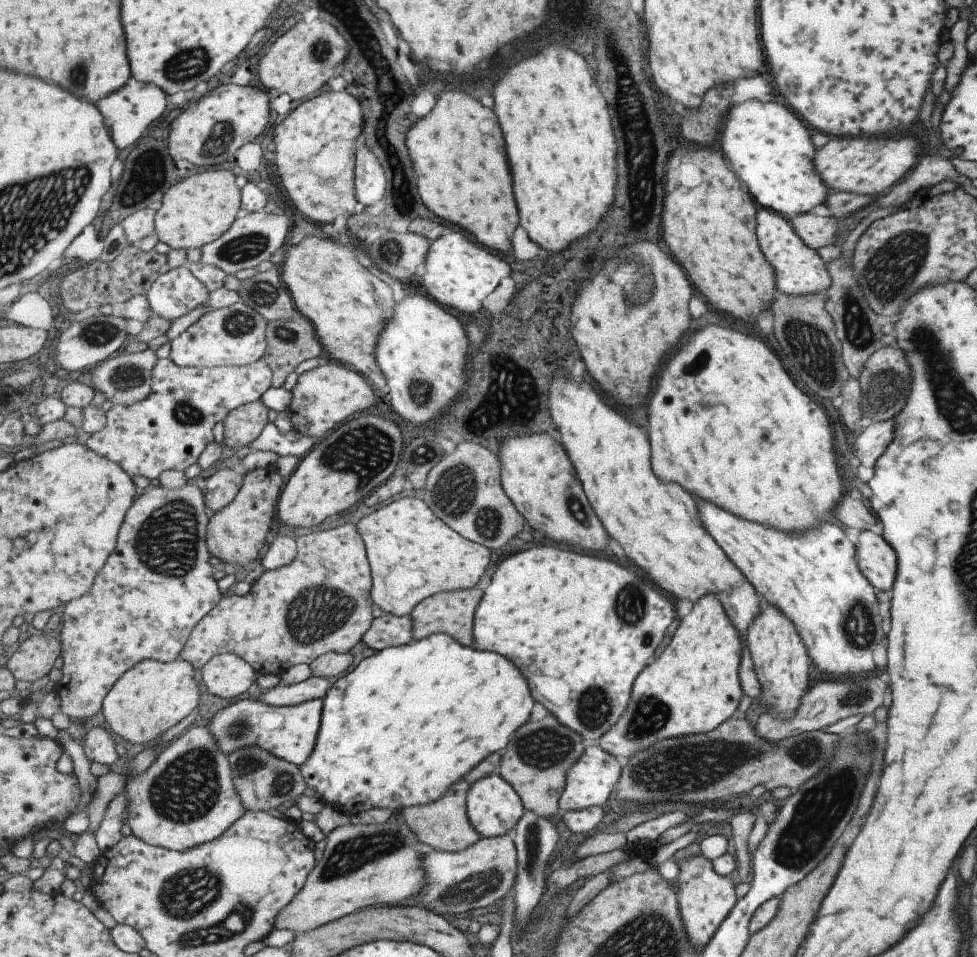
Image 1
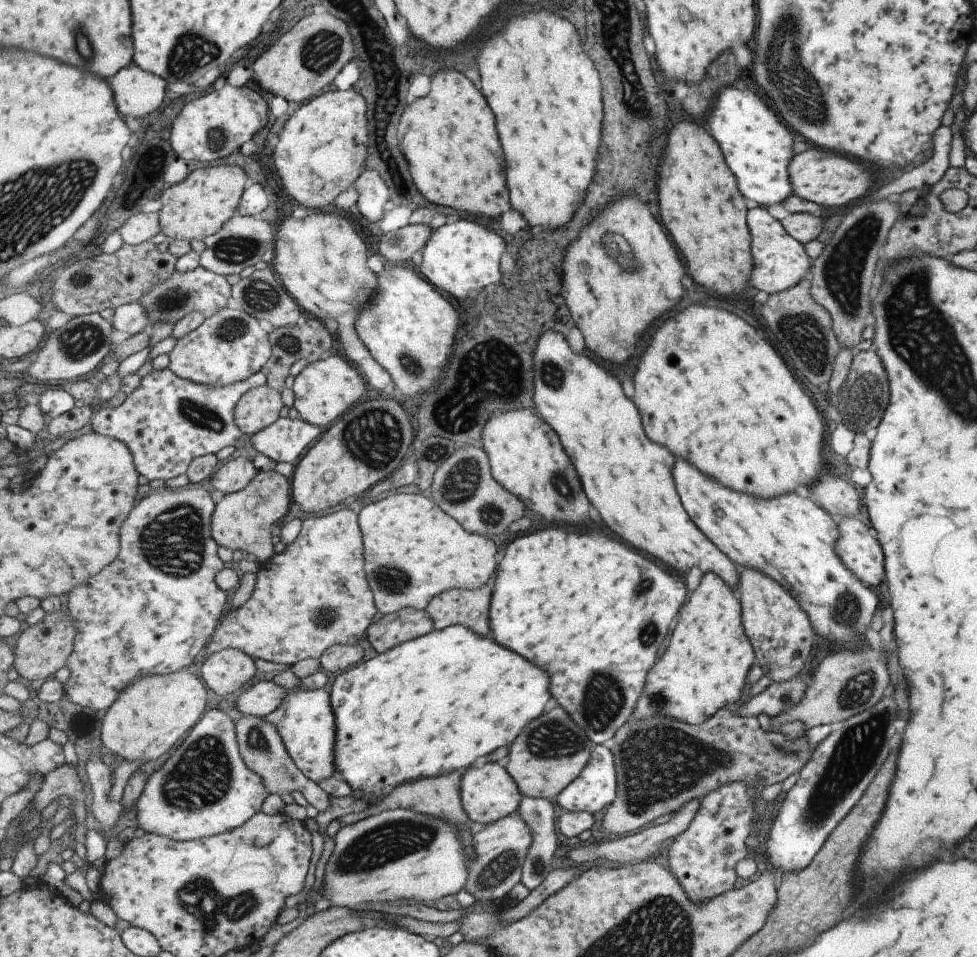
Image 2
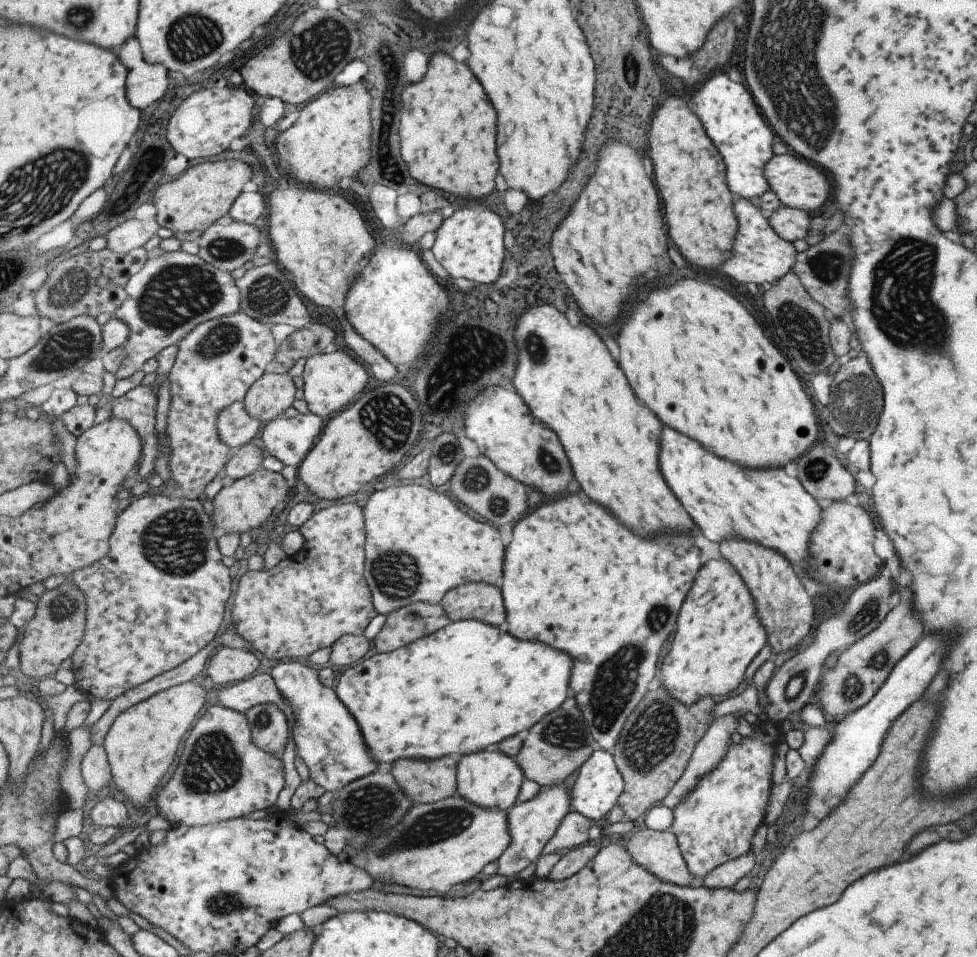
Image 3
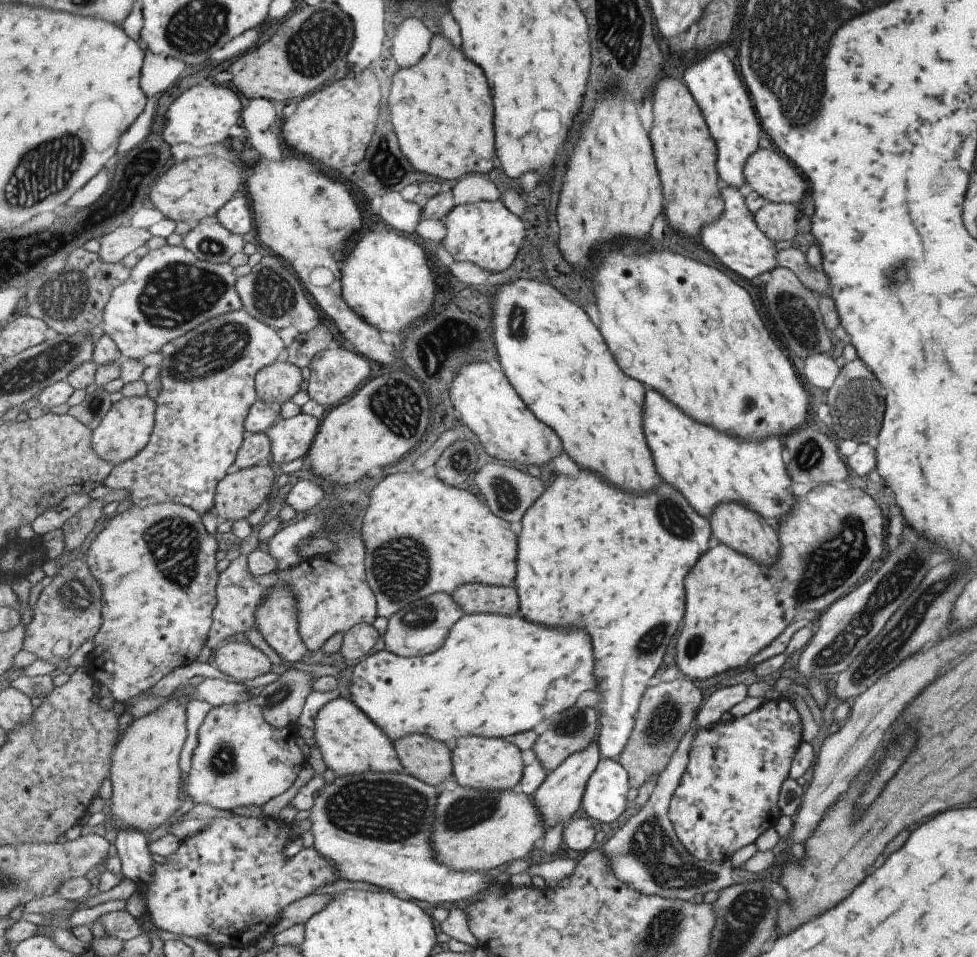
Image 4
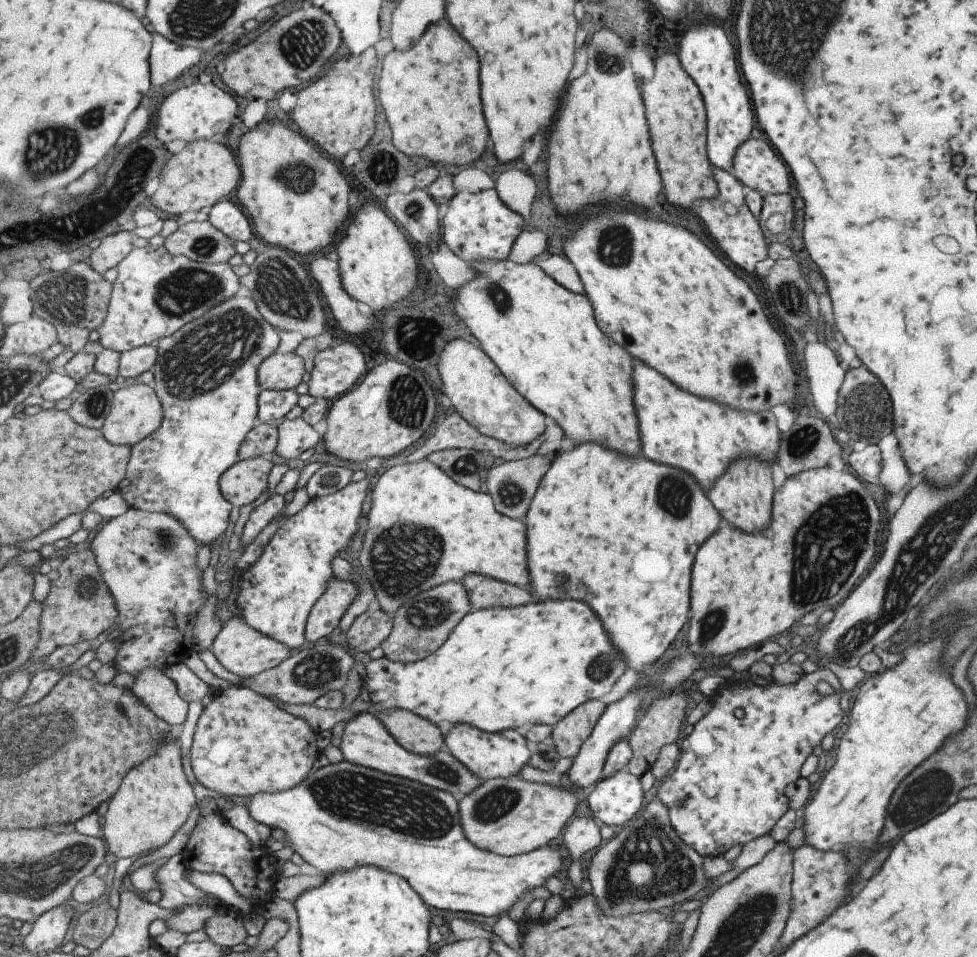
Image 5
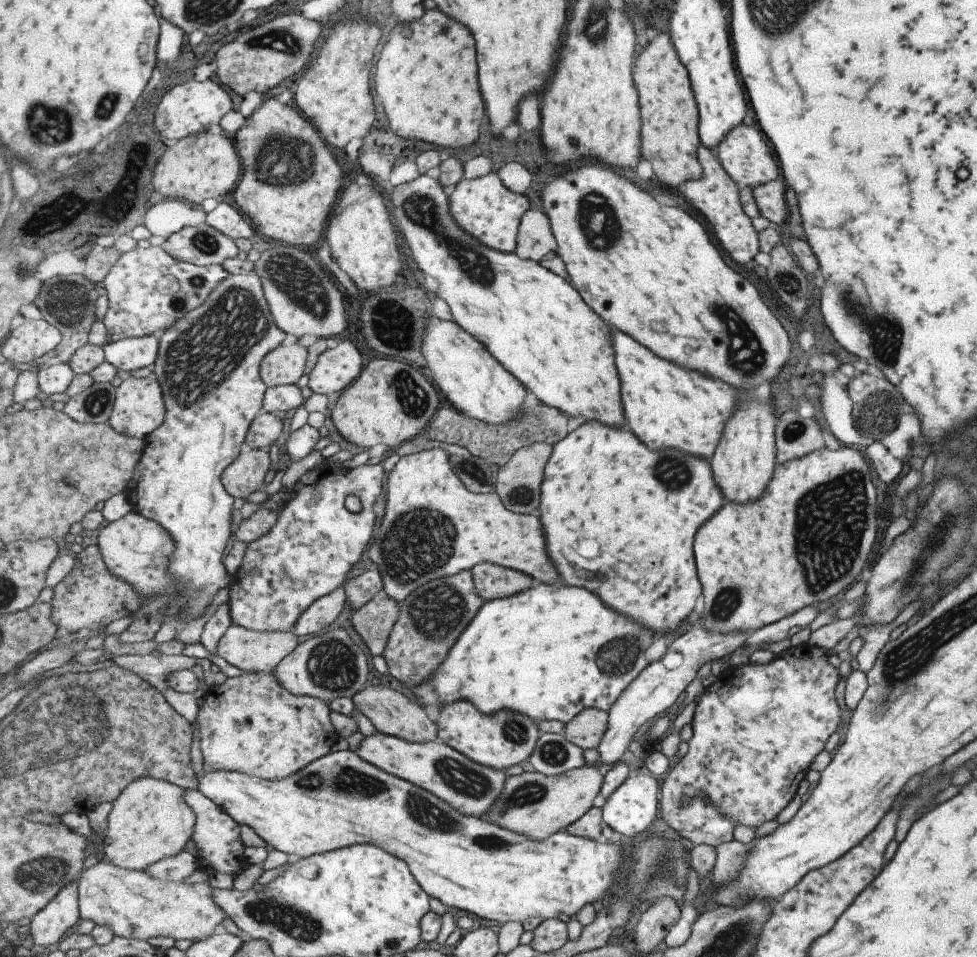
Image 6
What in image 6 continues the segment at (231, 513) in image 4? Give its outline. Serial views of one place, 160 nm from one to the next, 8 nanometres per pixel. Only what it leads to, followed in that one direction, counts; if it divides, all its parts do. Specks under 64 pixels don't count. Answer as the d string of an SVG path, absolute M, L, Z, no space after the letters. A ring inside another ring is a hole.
M251 449L225 469L223 481L225 488L234 497L249 498L257 490L263 490L265 478L271 470L271 458L267 450Z

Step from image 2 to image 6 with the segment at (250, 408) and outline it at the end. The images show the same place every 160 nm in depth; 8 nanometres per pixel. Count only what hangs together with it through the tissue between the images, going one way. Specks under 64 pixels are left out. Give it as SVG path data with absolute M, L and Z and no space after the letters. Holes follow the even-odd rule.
M281 345L265 357L261 366L261 378L269 387L297 384L306 374L308 356L309 351L305 345Z

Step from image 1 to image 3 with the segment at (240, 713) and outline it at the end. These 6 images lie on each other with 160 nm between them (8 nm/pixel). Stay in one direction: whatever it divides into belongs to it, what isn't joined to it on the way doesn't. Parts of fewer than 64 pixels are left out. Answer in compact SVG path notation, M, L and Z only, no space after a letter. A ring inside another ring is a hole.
M285 660L279 662L270 673L293 710L295 756L303 760L310 772L309 778L314 783L337 794L348 784L379 768L379 763L365 744L357 719L346 704L339 700L336 689L321 684L318 670L295 660Z

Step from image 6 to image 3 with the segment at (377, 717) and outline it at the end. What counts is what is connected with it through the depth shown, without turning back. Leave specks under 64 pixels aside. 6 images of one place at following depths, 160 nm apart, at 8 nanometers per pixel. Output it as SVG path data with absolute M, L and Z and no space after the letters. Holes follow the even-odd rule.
M456 756L434 761L401 759L392 765L396 781L413 805L436 803L458 795L458 763Z

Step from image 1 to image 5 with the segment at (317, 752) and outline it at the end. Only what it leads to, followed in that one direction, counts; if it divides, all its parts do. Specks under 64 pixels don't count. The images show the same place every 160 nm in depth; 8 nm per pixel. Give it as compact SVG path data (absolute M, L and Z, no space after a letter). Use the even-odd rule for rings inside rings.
M559 600L559 602L545 602L545 604L535 602L535 604L526 604L520 607L493 607L472 611L456 626L456 630L449 635L448 642L436 653L412 663L393 662L386 656L370 660L366 664L364 680L369 692L369 698L379 713L399 708L433 721L443 728L455 726L459 723L467 723L475 728L480 728L486 733L500 733L509 729L523 731L533 725L554 727L583 703L603 698L607 692L611 692L611 688L625 674L627 667L628 661L624 659L620 650L612 643L611 634L605 632L605 628L601 626L601 620L597 618L597 614L587 604L573 602L573 600Z

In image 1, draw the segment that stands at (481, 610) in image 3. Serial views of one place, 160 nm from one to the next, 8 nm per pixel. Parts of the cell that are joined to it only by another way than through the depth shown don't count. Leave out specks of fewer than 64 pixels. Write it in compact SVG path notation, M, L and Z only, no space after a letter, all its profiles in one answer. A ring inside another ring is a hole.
M473 587L467 590L437 593L423 600L409 615L415 622L414 640L418 641L434 634L447 633L455 637L461 644L472 649L475 648L475 610L480 606L481 599L483 598L483 590Z

